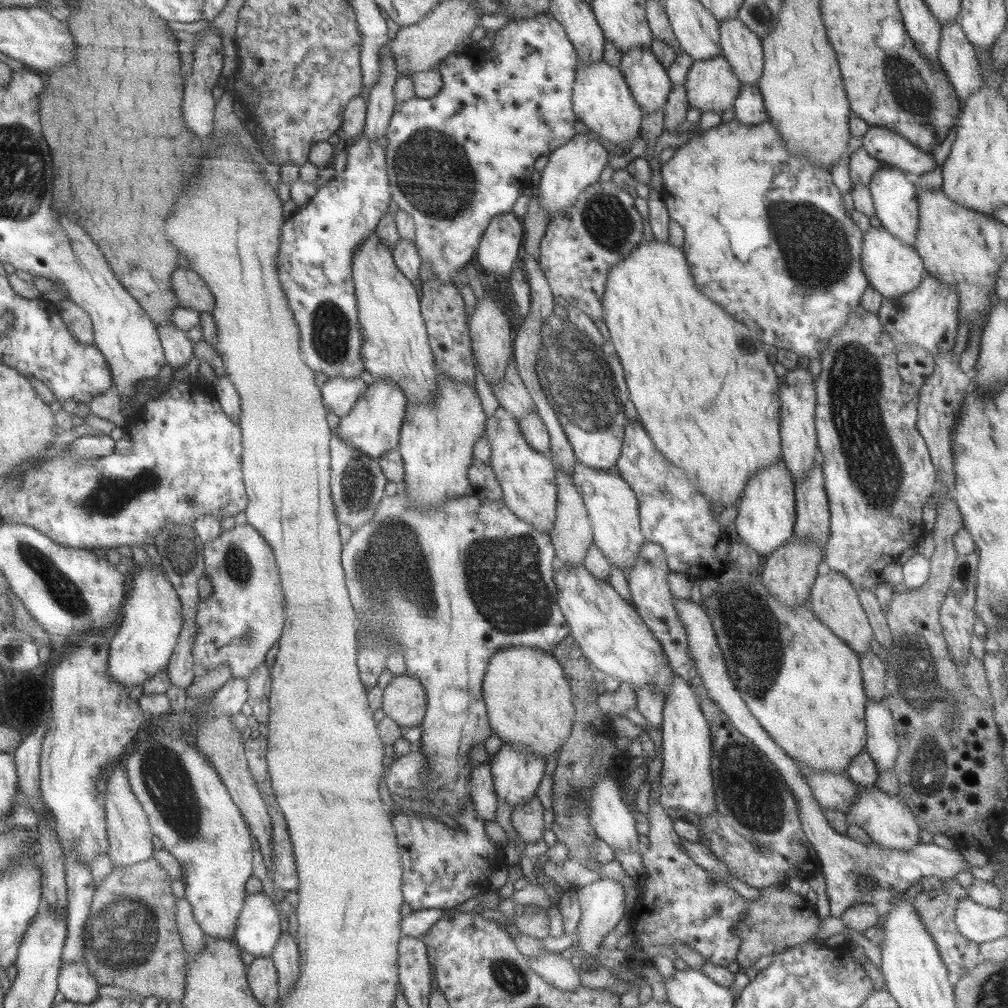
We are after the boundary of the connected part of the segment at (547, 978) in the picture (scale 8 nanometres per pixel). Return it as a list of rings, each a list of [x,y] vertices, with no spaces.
[[[547,952],[543,956],[531,958],[527,956],[528,965],[552,988],[561,991],[575,991],[581,986],[578,972],[571,965],[571,962],[559,953]]]

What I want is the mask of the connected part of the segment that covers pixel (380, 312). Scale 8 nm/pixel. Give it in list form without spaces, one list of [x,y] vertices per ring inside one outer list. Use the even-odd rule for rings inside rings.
[[[374,232],[363,241],[363,244],[360,244],[357,250],[354,250],[352,281],[354,282],[358,323],[363,337],[360,355],[364,370],[374,380],[389,379],[393,385],[399,386],[407,402],[415,401],[415,403],[429,405],[435,399],[436,367],[428,343],[426,326],[420,313],[419,290],[396,269],[391,250],[379,242]]]

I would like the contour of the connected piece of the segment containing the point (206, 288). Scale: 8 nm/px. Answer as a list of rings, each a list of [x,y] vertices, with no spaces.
[[[191,266],[174,272],[172,282],[184,307],[193,307],[199,312],[213,311],[216,307],[214,292],[206,280]]]

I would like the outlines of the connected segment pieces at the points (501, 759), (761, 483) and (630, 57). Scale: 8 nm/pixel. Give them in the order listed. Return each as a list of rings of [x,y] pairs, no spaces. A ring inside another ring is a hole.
[[[503,743],[494,755],[489,755],[489,758],[494,793],[498,800],[517,806],[525,804],[534,797],[537,785],[543,778],[545,758],[533,756],[530,750],[522,746],[512,746],[506,743]]]
[[[782,458],[762,468],[746,482],[741,498],[736,503],[735,532],[739,540],[763,559],[792,540],[795,522],[794,483]]]
[[[634,48],[621,55],[618,69],[636,105],[646,113],[653,113],[666,104],[672,89],[666,68],[663,68],[649,48]]]

